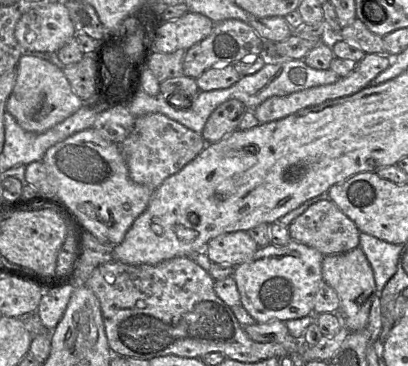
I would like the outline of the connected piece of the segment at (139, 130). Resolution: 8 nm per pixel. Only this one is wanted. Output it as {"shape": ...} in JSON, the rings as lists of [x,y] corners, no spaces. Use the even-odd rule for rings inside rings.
{"shape":[[[151,113],[137,117],[132,132],[118,145],[131,180],[155,190],[165,179],[178,173],[194,160],[204,150],[207,143],[201,134],[166,115]]]}

